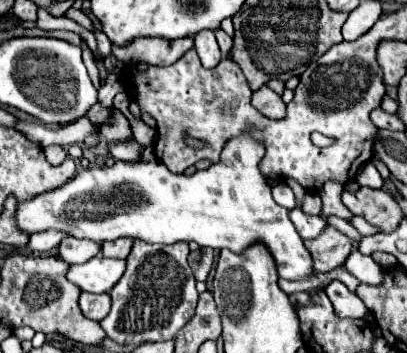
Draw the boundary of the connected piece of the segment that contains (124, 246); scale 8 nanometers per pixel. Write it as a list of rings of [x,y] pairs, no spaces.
[[[116,239],[116,241],[104,241],[102,243],[102,255],[114,257],[114,259],[126,259],[132,247],[132,239]]]

